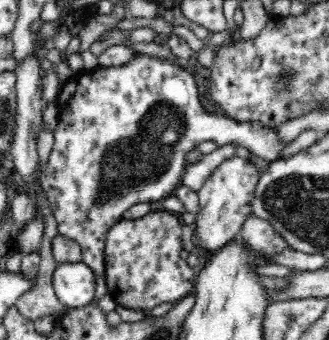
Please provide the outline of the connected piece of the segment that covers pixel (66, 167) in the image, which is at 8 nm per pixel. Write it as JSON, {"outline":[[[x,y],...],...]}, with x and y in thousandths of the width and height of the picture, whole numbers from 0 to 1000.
{"outline":[[[416,150],[404,156],[404,165],[386,182],[362,194],[298,191],[292,200],[274,203],[274,209],[261,206],[225,218],[207,238],[188,244],[164,303],[179,332],[173,338],[173,371],[161,382],[164,421],[158,444],[146,468],[146,485],[134,497],[134,515],[128,515],[128,553],[134,553],[134,565],[140,565],[146,588],[152,588],[152,612],[164,624],[179,688],[225,703],[246,724],[252,774],[264,776],[292,809],[322,812],[328,788],[325,744],[319,744],[325,738],[325,694],[340,668],[374,644],[371,629],[377,621],[407,600],[456,600],[523,574],[523,562],[547,538],[568,485],[562,456],[581,438],[599,435],[608,421],[635,412],[669,429],[711,424],[736,447],[769,450],[778,462],[809,474],[833,474],[842,450],[869,426],[869,421],[842,415],[833,379],[805,379],[796,362],[723,362],[696,344],[632,332],[614,312],[614,300],[608,300],[608,274],[602,271],[602,247],[596,247],[590,218],[565,203],[559,182],[547,191],[547,185],[523,185],[517,174],[480,174],[480,168],[462,168],[462,162],[444,162],[444,156],[429,162]]]}

